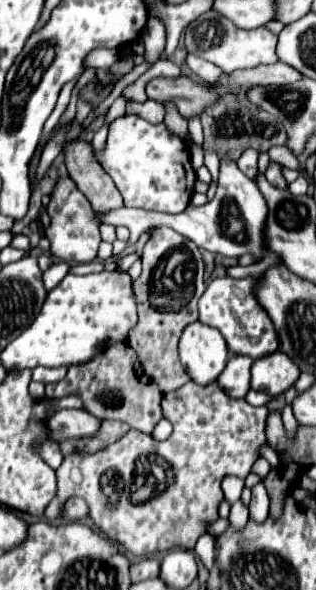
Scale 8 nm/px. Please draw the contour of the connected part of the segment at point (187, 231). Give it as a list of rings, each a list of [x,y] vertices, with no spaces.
[[[229,155],[221,157],[219,167],[219,185],[213,201],[209,201],[203,207],[189,207],[183,215],[165,215],[165,213],[147,213],[141,209],[115,209],[115,213],[109,215],[97,215],[101,223],[111,225],[125,225],[131,233],[127,246],[137,243],[139,235],[143,231],[149,231],[153,227],[171,227],[177,233],[189,237],[197,243],[197,247],[225,255],[225,257],[241,257],[243,253],[263,255],[263,221],[267,219],[267,203],[263,201],[263,195],[257,189],[257,183],[247,179],[243,171],[237,167],[237,161]]]

